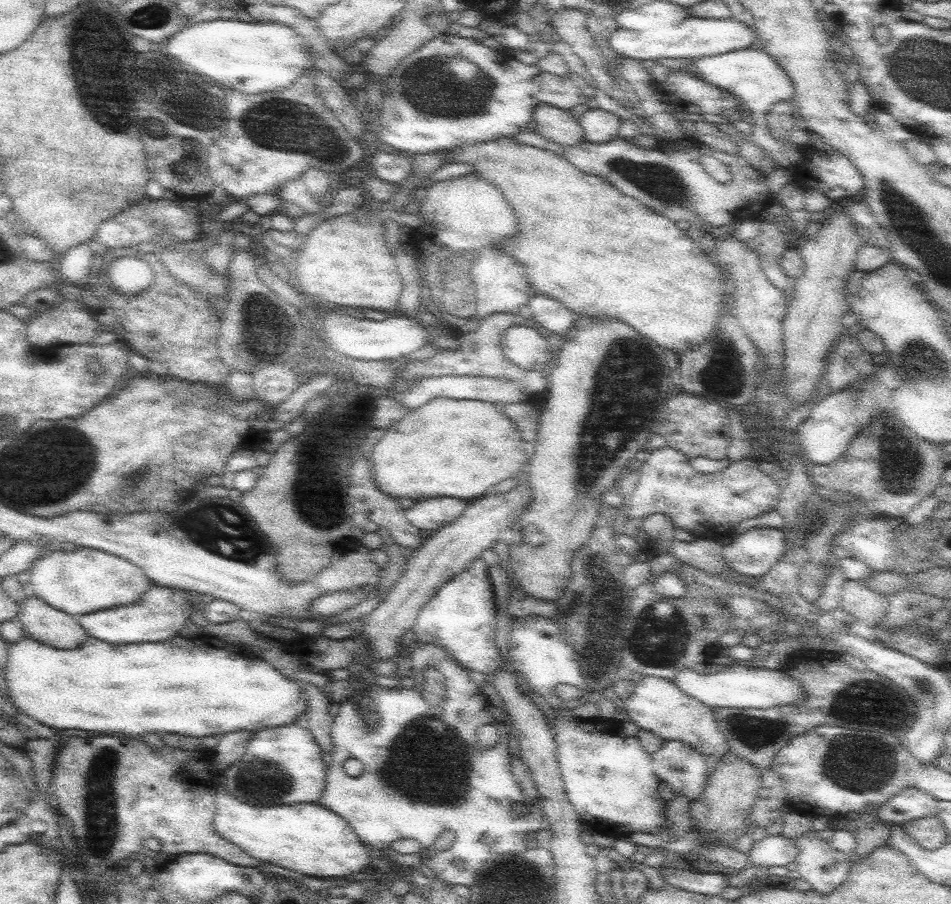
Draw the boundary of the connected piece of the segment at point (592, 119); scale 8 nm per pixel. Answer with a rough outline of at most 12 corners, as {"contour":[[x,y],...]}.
{"contour":[[602,108],[579,120],[585,140],[602,144],[619,136],[621,118]]}

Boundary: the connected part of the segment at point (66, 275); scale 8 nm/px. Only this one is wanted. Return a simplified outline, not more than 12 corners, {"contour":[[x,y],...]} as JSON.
{"contour":[[72,247],[58,263],[59,280],[76,287],[89,279],[96,250]]}

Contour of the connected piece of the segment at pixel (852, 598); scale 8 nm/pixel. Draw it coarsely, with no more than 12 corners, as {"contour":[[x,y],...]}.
{"contour":[[862,581],[844,584],[840,607],[871,626],[886,616],[890,599]]}

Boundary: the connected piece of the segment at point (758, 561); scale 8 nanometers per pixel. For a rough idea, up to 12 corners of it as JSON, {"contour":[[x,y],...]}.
{"contour":[[754,528],[721,548],[747,577],[767,574],[784,555],[781,529]]}

